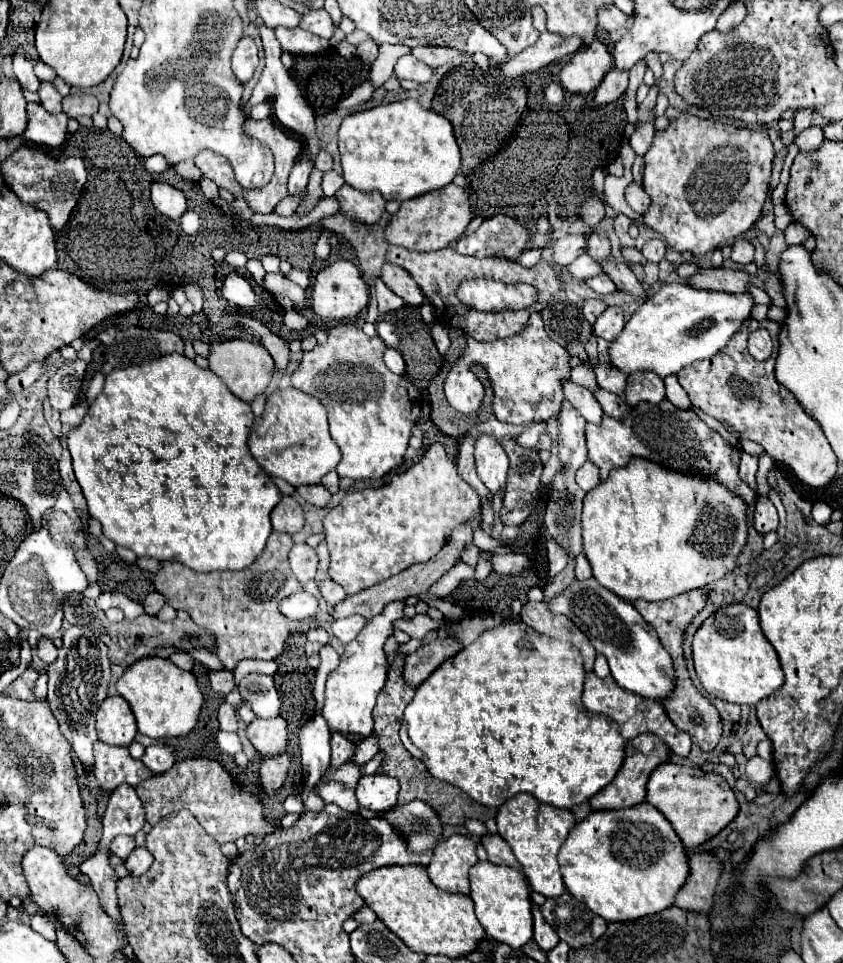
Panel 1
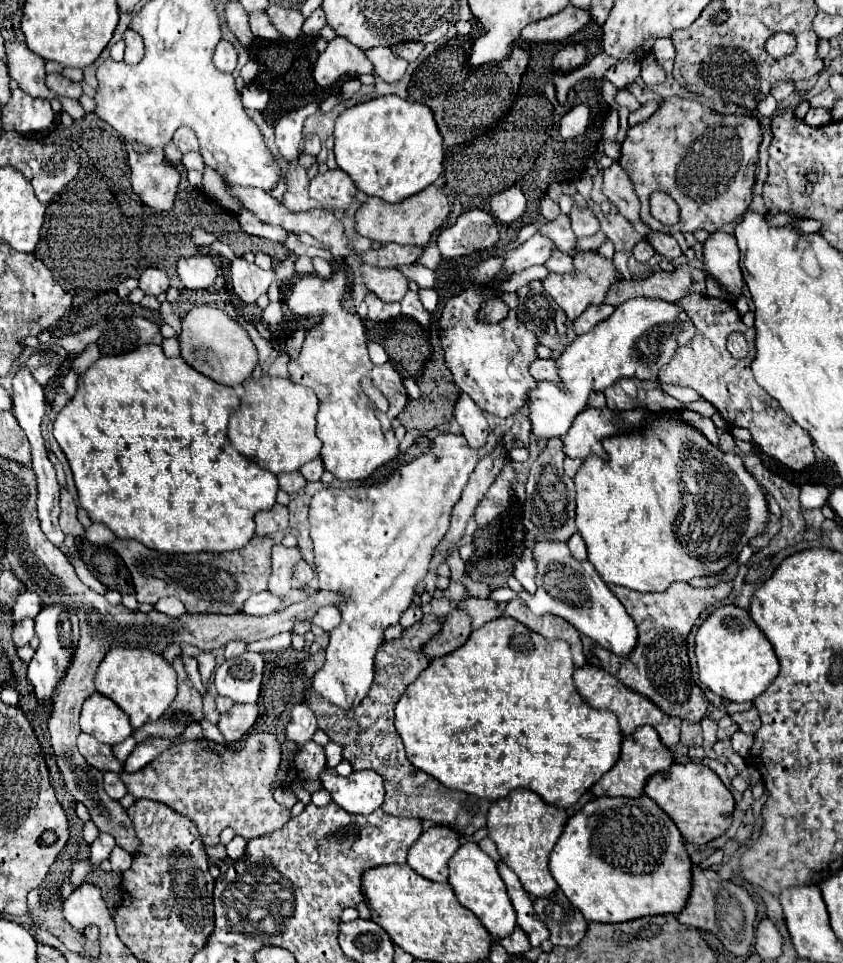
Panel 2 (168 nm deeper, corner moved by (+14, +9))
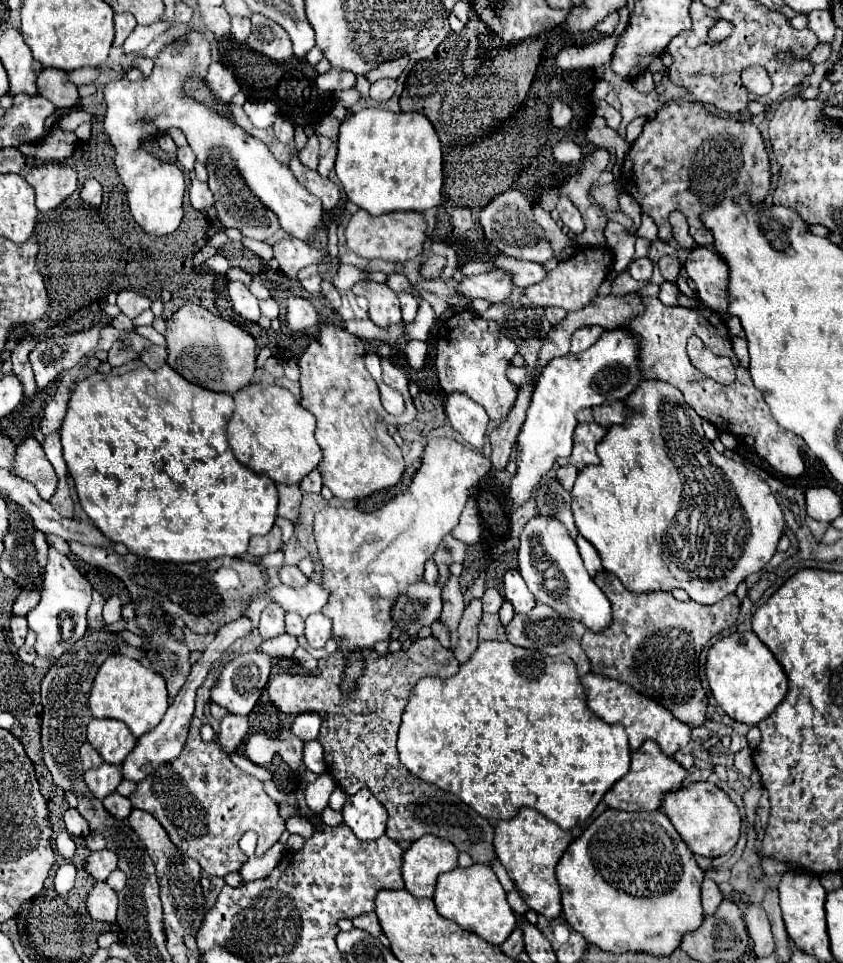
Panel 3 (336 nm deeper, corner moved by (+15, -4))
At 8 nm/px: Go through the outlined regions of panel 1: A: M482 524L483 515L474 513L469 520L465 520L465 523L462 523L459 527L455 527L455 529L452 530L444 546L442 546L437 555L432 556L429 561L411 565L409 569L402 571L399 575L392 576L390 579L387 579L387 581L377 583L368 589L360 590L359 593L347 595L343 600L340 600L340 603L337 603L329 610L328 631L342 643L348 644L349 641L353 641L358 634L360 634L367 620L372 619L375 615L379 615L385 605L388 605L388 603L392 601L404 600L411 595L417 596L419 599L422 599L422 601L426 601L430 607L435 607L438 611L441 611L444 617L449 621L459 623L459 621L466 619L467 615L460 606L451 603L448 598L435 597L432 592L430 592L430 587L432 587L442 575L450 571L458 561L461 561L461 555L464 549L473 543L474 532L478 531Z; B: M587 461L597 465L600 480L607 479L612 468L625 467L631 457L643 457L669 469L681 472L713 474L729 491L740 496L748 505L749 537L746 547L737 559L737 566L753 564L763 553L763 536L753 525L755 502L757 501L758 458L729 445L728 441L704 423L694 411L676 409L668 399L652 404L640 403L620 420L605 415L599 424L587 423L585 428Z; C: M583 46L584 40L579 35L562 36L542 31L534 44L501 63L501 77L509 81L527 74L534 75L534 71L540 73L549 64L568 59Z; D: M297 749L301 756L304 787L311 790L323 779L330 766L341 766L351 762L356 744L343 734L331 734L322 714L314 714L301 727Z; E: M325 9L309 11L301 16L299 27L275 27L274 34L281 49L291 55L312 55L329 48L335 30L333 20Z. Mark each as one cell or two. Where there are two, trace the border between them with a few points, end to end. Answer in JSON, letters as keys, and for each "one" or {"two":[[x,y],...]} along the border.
{"A":{"two":[[367,619],[361,614],[351,614],[344,618],[338,618],[328,625]]},"B":{"two":[[741,452],[737,462],[737,474],[756,493]]},"C":"one","D":{"two":[[331,734],[329,738],[331,765]]},"E":{"two":[[299,27],[312,32],[319,38],[328,40]]}}

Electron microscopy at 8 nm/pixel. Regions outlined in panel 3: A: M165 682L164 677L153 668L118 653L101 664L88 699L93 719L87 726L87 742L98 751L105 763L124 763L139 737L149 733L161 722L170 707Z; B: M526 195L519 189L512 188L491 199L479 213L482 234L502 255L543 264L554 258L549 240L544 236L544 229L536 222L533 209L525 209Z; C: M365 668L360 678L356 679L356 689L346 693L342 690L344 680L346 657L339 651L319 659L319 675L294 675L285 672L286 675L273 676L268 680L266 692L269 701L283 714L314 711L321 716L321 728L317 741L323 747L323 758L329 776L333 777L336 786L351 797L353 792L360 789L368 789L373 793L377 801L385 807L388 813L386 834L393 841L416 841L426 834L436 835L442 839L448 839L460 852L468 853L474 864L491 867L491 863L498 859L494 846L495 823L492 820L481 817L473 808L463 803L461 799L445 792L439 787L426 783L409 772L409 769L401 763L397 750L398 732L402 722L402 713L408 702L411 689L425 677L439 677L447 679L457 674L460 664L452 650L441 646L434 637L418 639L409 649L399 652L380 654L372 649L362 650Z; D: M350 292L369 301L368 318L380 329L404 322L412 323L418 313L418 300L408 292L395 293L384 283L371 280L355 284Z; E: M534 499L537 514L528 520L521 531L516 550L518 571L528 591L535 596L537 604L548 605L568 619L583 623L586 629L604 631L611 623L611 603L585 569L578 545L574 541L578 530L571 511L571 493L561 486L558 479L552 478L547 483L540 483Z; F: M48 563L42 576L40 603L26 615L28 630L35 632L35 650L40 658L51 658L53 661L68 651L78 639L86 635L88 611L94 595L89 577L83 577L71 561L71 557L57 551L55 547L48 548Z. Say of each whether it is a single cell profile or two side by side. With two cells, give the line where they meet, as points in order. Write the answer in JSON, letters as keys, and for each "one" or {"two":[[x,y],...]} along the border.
{"A":{"two":[[93,718],[120,720],[137,739]]},"B":"one","C":"one","D":{"two":[[396,293],[399,307],[403,321]]},"E":{"two":[[537,514],[554,515],[568,530],[573,540]]},"F":"one"}

